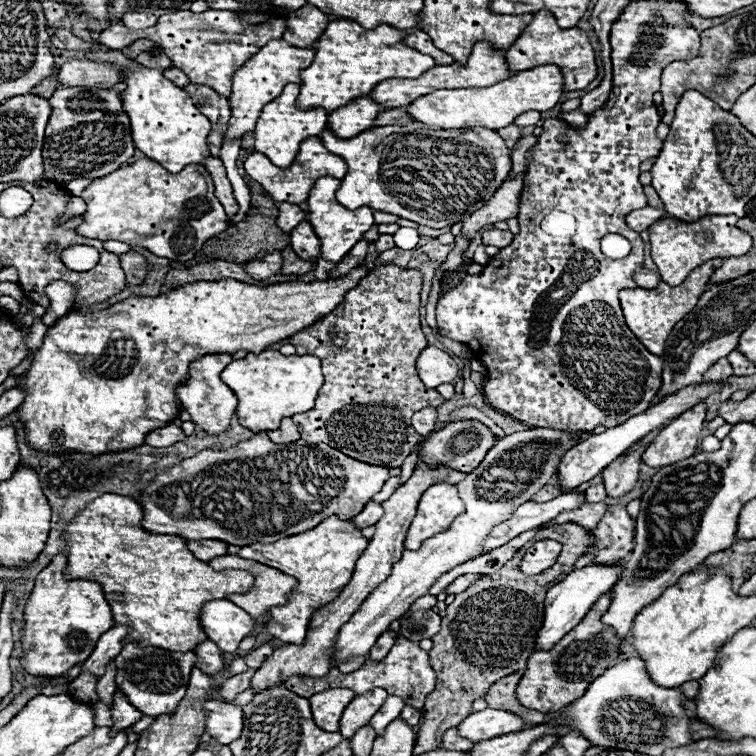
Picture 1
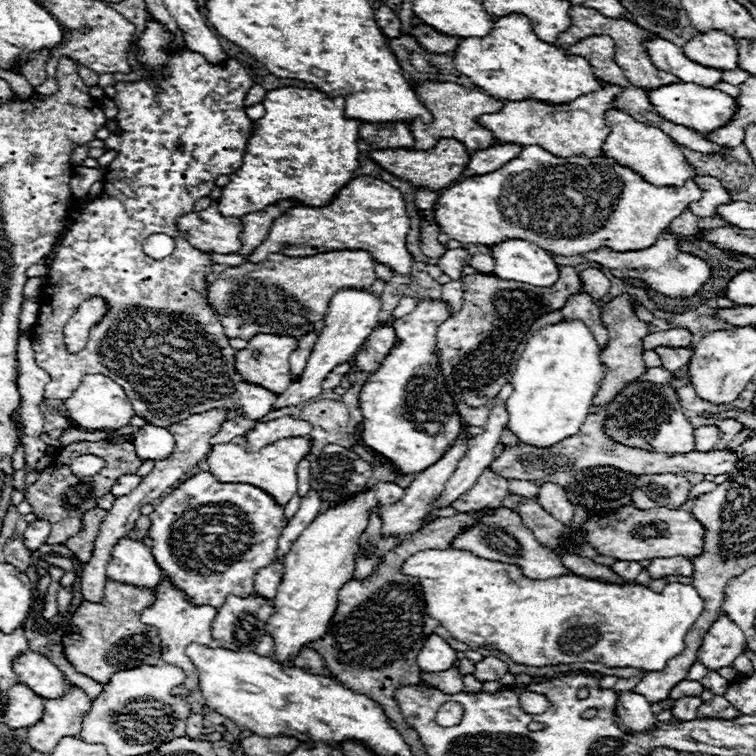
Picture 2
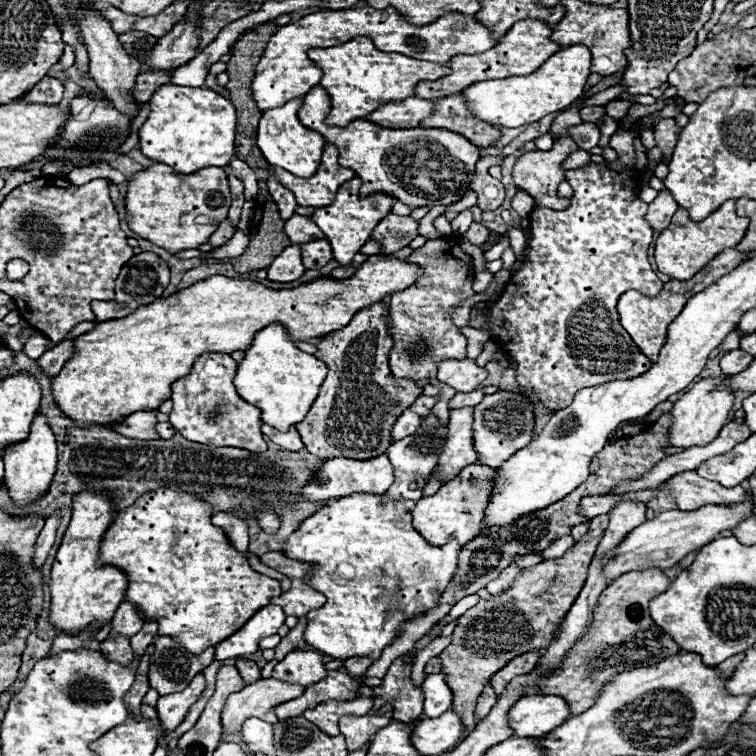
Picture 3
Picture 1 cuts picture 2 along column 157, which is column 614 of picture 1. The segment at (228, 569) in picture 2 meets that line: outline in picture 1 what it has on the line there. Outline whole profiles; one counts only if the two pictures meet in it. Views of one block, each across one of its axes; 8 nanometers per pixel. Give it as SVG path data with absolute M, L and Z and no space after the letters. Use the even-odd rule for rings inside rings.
M612 504L592 534L598 538L592 548L592 554L596 554L594 562L614 564L624 560L632 550L634 520L628 516L624 506Z

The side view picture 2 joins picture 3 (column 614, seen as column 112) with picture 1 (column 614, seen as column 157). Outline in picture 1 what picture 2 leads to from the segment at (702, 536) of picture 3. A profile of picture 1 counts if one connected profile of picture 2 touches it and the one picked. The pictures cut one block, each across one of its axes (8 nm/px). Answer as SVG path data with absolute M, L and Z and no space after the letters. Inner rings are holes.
M624 562L618 564L588 564L584 568L572 570L560 584L548 590L546 594L546 610L544 610L544 628L540 630L540 638L536 638L536 650L550 648L560 640L566 632L570 632L592 608L592 604L606 592L612 590L612 586L620 580L624 572Z

